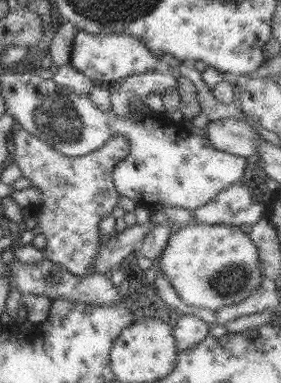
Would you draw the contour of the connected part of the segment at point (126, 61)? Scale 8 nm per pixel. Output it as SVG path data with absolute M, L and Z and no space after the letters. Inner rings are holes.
M80 29L74 36L69 64L91 80L105 80L109 83L134 73L163 67L156 53L148 50L136 37L120 34L90 34Z

